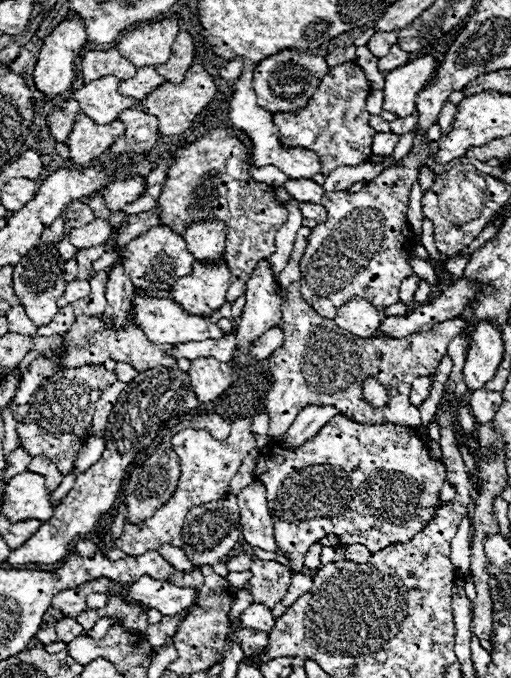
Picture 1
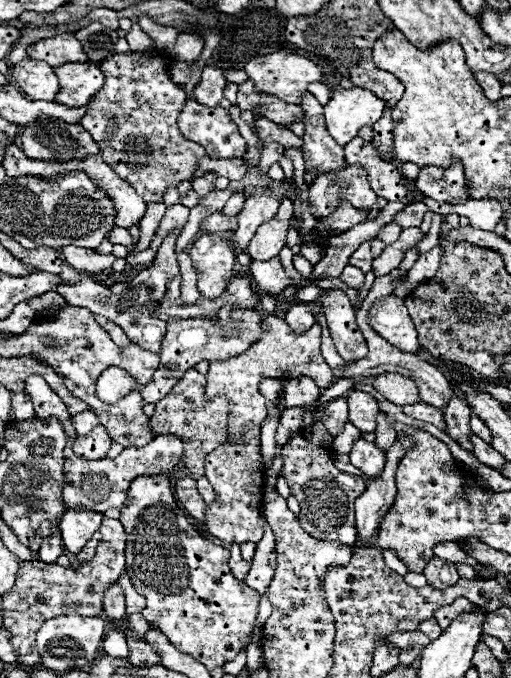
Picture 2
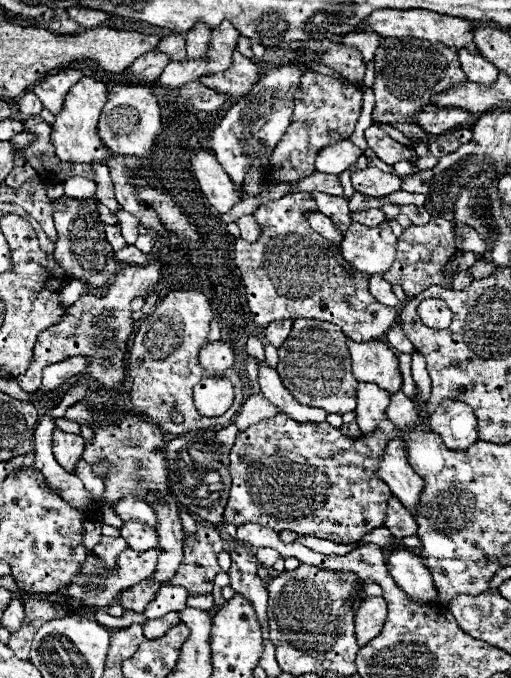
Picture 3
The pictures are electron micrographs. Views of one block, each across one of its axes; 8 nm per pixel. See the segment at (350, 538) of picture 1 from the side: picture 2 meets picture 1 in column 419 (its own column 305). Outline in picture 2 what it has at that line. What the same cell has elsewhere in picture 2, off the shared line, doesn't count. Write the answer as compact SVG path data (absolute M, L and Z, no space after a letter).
M294 432L292 438L282 446L280 452L282 458L282 470L280 474L286 478L292 496L300 502L300 526L306 534L318 538L318 540L330 540L330 542L342 542L344 540L356 540L356 522L354 522L354 500L364 492L366 482L362 478L340 472L332 456L326 448L312 444L304 438L302 432Z

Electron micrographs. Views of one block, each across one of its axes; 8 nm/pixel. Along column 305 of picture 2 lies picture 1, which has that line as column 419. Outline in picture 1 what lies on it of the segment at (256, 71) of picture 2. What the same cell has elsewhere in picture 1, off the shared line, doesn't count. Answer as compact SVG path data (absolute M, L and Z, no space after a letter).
M424 54L406 62L400 68L394 68L386 74L384 86L384 110L398 116L408 116L416 110L416 96L434 76L436 56Z

